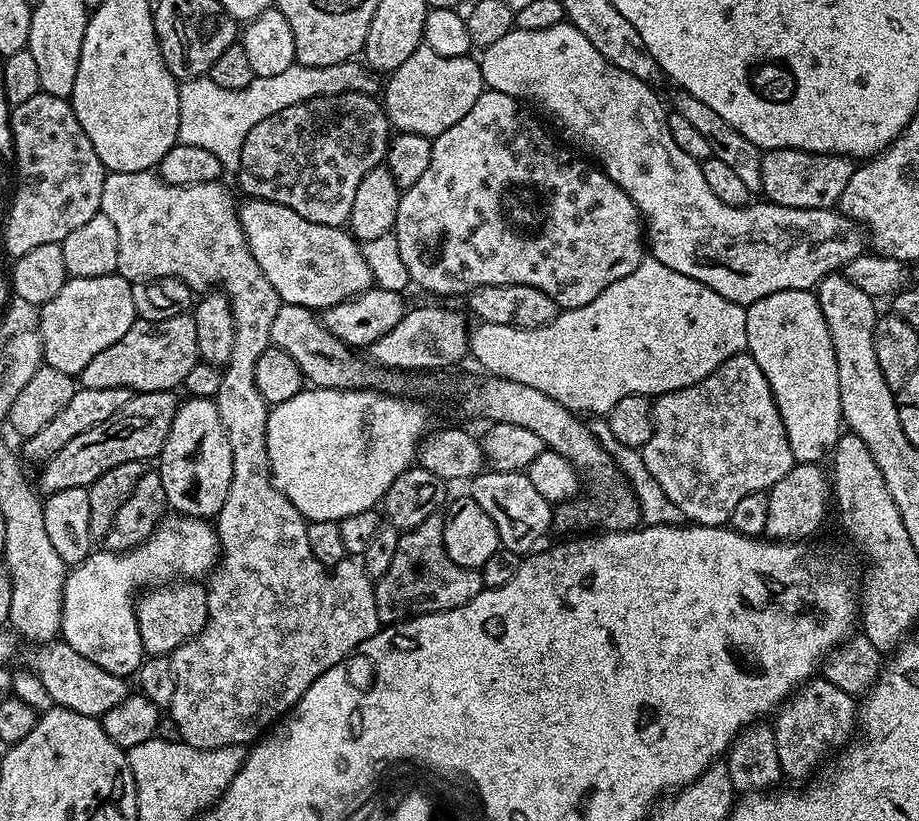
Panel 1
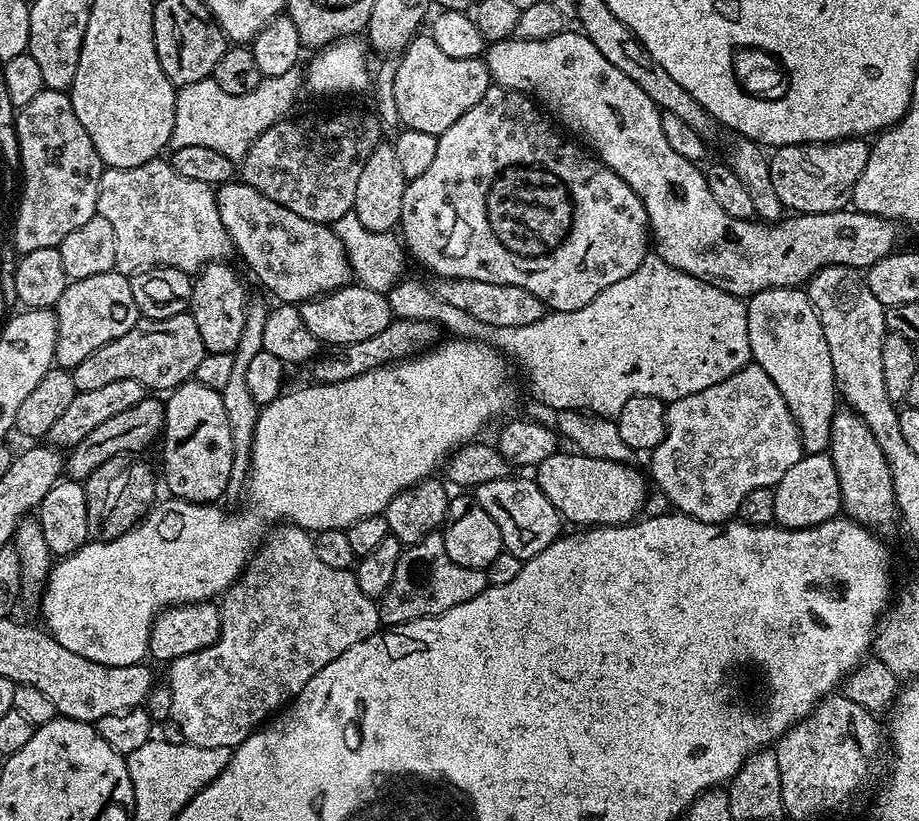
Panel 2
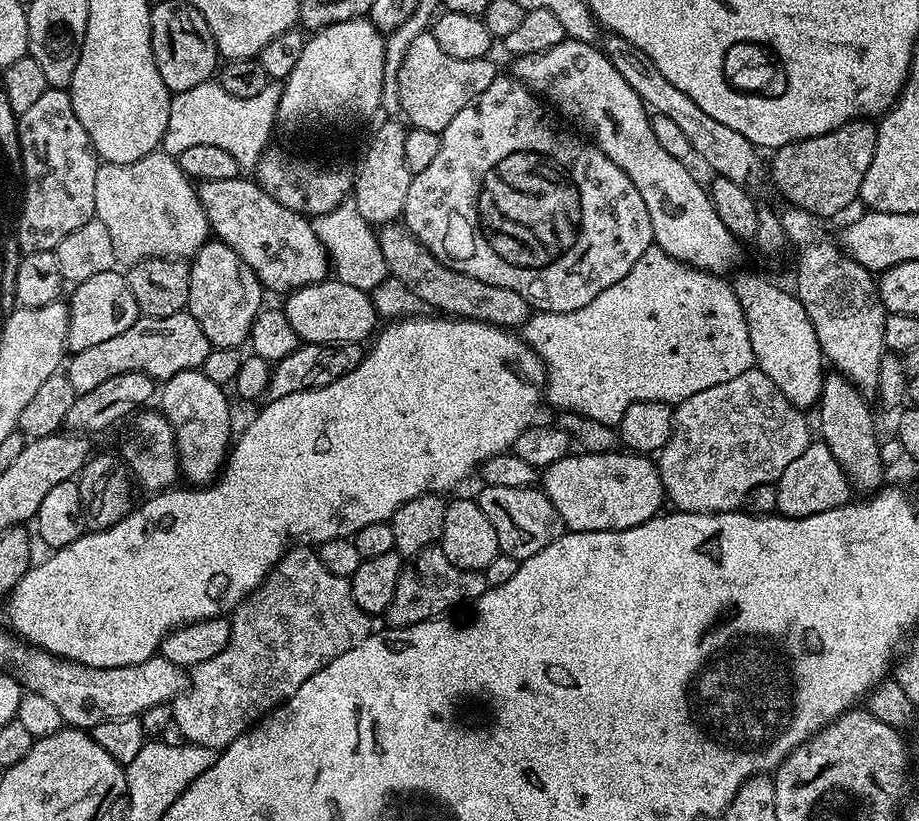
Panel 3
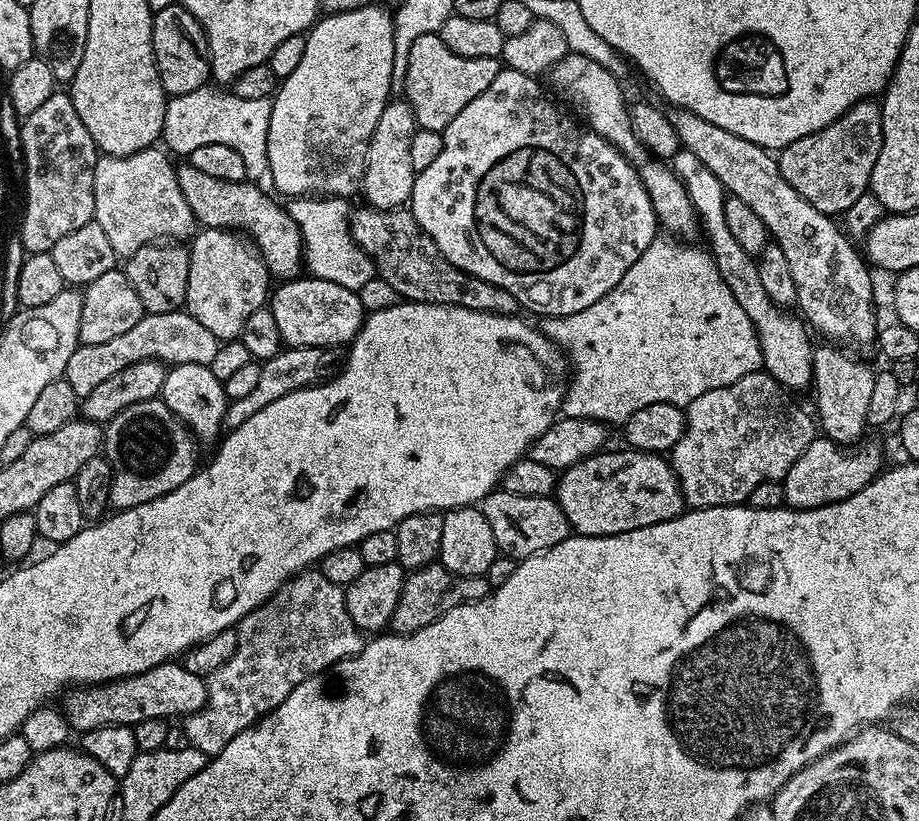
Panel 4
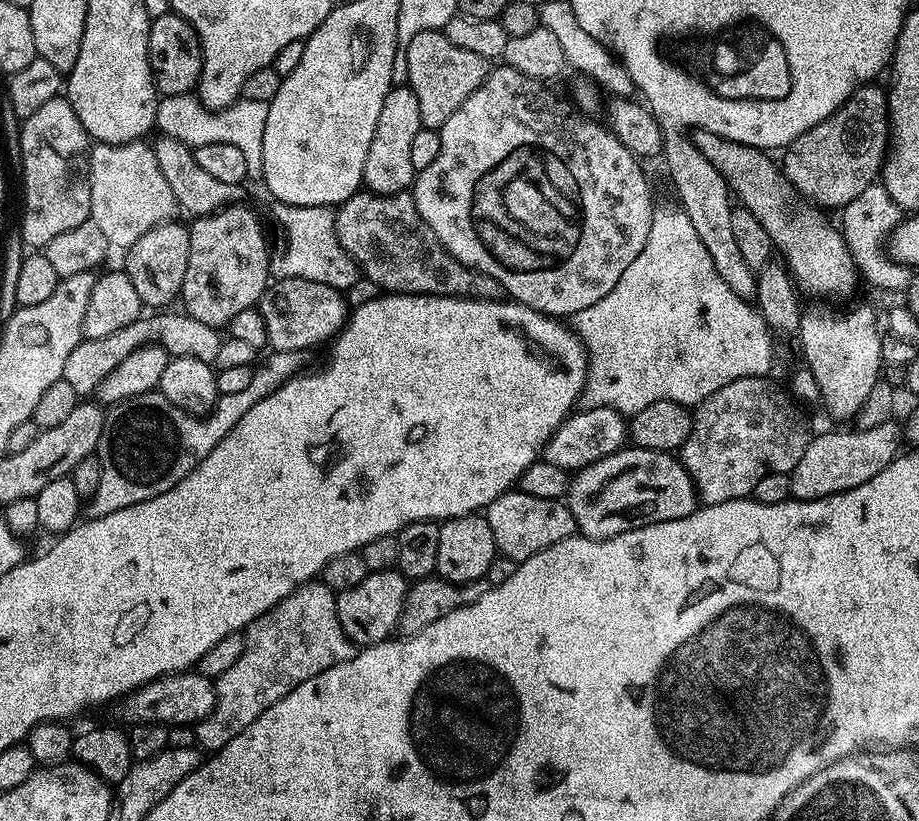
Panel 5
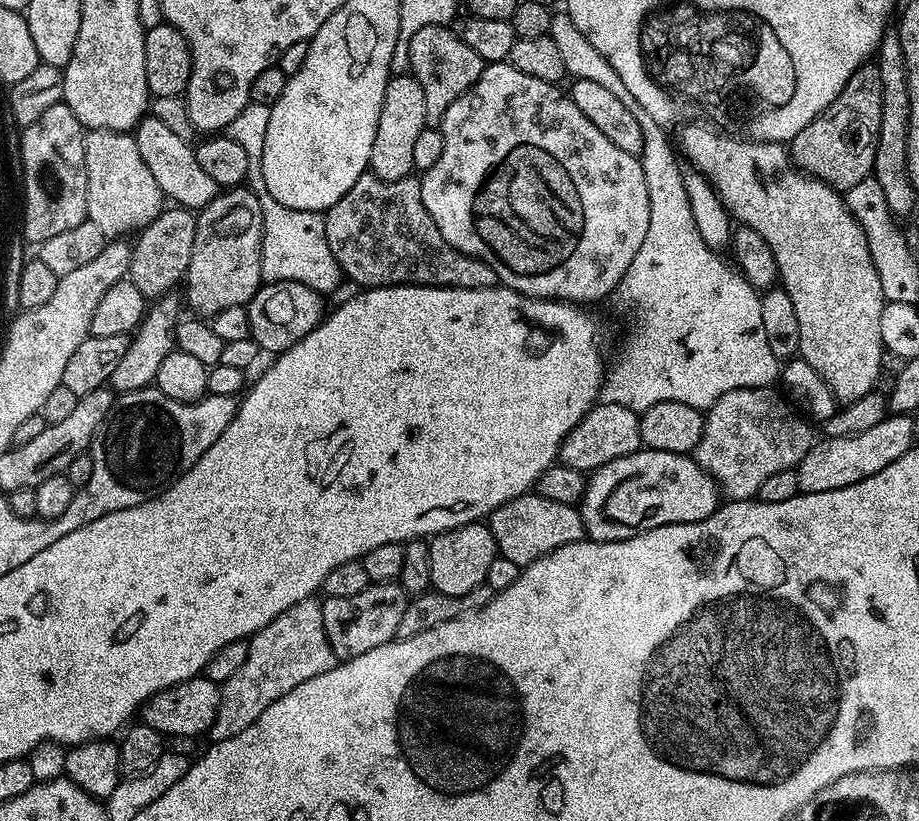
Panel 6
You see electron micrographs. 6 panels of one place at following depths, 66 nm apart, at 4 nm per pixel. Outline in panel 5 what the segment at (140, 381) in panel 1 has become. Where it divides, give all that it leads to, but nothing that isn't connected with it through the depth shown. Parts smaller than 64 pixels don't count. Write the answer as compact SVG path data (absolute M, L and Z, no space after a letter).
M164 310L159 314L149 315L152 316L149 320L147 318L138 319L130 326L126 326L106 338L81 339L80 344L74 346L70 358L66 358L62 379L70 382L70 386L74 386L74 390L81 398L91 397L88 395L91 392L93 395L99 389L102 378L106 378L106 374L110 374L126 358L130 358L130 354L134 354L139 348L150 344L159 344L172 358L177 356L198 358L198 362L215 365L222 343L221 333L217 329L206 326L206 322L198 322L198 318L181 314L179 311L177 311L178 313L172 311L176 310Z

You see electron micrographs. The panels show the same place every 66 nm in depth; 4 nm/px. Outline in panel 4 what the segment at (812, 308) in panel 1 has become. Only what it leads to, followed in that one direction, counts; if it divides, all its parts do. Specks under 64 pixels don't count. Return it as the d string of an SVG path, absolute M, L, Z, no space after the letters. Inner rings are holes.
M682 150L672 161L673 169L683 183L691 205L694 206L701 229L705 230L708 238L709 251L718 266L718 272L722 280L734 294L746 316L750 318L755 332L759 334L760 349L763 352L763 367L768 374L775 378L785 389L795 392L800 388L807 389L811 385L813 374L813 351L805 325L797 318L790 317L785 311L773 302L766 290L763 289L762 280L758 276L756 260L746 254L746 250L739 246L730 231L726 221L725 202L727 193L721 182L714 174L710 173L702 162ZM804 328L805 330L804 330ZM808 335L808 336L807 336Z

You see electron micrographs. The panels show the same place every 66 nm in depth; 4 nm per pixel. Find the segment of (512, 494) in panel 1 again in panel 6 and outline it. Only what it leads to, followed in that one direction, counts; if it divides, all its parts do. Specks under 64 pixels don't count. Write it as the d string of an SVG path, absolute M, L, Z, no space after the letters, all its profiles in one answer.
M525 494L506 502L487 517L486 523L496 539L497 553L521 566L533 564L556 548L577 544L586 536L579 507L550 502L550 498L539 494Z

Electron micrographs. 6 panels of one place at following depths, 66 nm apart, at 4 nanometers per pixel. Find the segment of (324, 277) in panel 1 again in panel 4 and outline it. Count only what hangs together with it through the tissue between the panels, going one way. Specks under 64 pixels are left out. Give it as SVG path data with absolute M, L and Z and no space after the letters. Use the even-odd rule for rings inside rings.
M187 162L176 168L178 190L186 198L186 206L194 214L197 225L206 228L226 228L239 230L251 240L256 251L268 267L269 277L277 281L295 280L305 267L304 239L296 225L296 217L290 211L279 208L258 185L253 182L222 182L222 178L210 178L210 174L195 169ZM301 268L301 272L300 272Z

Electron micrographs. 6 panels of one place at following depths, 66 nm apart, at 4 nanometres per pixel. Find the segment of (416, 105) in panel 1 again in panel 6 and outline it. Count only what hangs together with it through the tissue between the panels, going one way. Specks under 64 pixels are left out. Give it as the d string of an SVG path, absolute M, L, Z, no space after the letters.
M435 24L422 26L414 38L410 38L410 54L408 55L410 75L422 86L422 94L426 98L426 118L428 124L439 125L444 119L446 110L467 90L478 82L482 70L486 67L484 61L466 42L462 42L460 35L449 25Z

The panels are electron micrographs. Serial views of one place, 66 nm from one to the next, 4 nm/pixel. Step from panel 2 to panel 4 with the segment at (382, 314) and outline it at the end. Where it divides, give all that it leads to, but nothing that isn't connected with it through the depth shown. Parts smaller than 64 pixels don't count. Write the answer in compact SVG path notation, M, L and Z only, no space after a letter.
M309 275L308 280L285 280L270 296L274 322L278 322L280 339L289 348L333 348L351 345L364 324L365 310L359 292L346 290L338 282L326 282Z

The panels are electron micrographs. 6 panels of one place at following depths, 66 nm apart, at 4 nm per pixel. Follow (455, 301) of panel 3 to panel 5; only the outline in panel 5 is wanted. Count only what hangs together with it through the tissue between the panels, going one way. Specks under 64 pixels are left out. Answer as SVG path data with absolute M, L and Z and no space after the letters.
M367 190L357 192L345 204L339 205L336 212L336 233L340 245L346 250L346 254L350 254L363 279L377 284L385 293L401 296L454 296L479 293L476 291L479 290L481 281L471 268L466 268L462 262L455 260L442 246L442 242L438 242L434 230L430 230L422 214L418 214L416 202L411 195L377 196Z

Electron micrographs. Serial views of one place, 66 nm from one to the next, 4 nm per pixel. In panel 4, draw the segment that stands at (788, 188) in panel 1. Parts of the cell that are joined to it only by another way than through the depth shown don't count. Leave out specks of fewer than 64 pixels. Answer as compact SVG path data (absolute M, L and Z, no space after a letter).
M876 102L854 104L830 126L779 149L782 178L786 178L786 182L822 214L839 217L839 212L850 211L863 198L864 192L866 196L869 191L884 137L881 105L872 103Z

